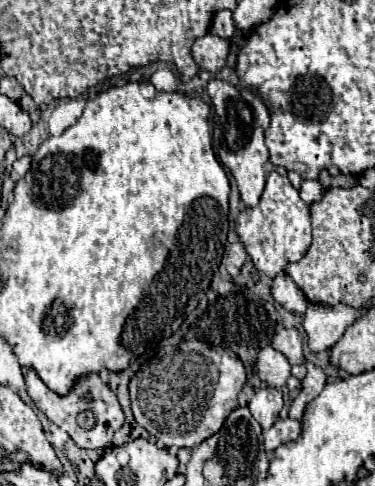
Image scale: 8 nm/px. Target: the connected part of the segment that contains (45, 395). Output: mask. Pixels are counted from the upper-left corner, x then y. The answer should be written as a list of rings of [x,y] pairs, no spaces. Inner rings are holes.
[[[28,370],[24,380],[28,386],[28,396],[38,406],[38,410],[42,410],[54,424],[66,430],[80,448],[104,448],[112,440],[114,430],[124,424],[120,402],[116,400],[114,392],[106,384],[102,384],[98,374],[80,378],[68,396],[58,396],[56,392],[48,390],[48,386],[38,378],[34,370]]]

